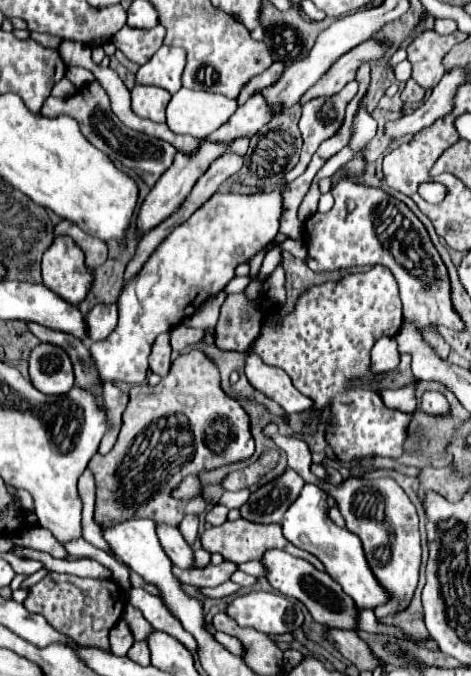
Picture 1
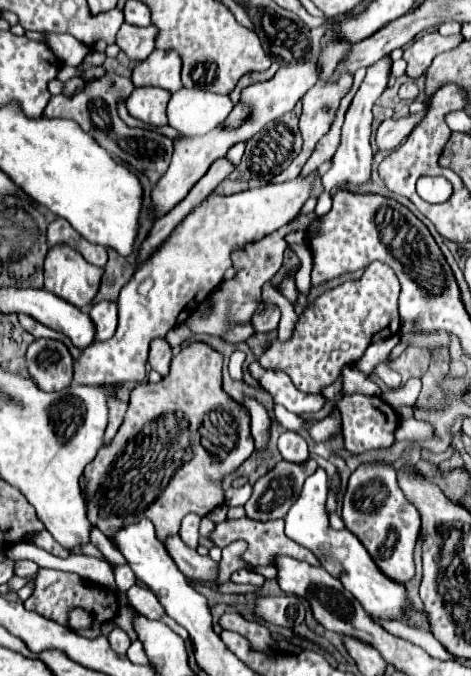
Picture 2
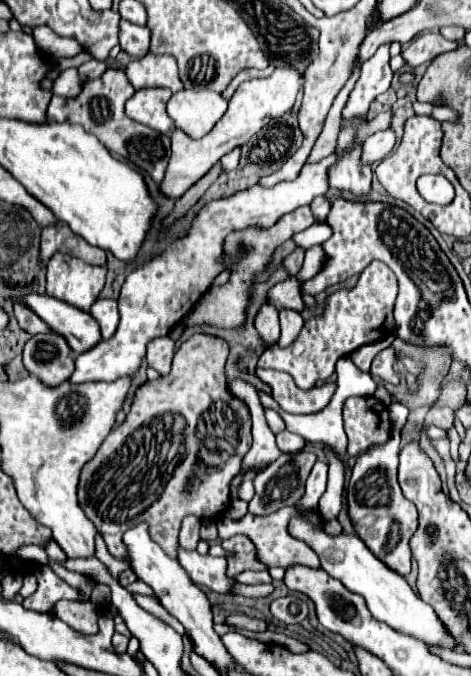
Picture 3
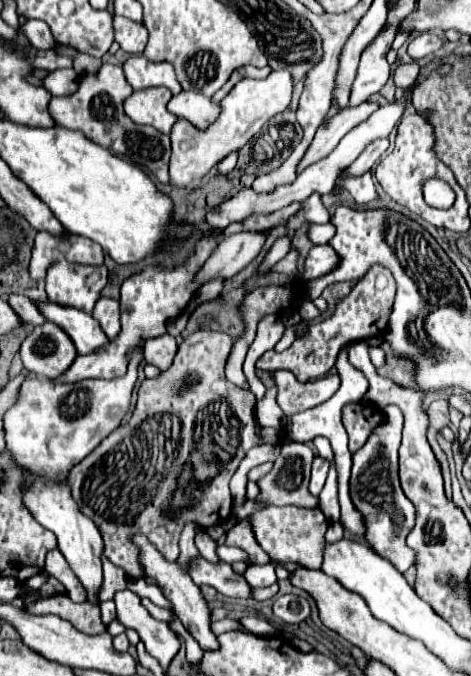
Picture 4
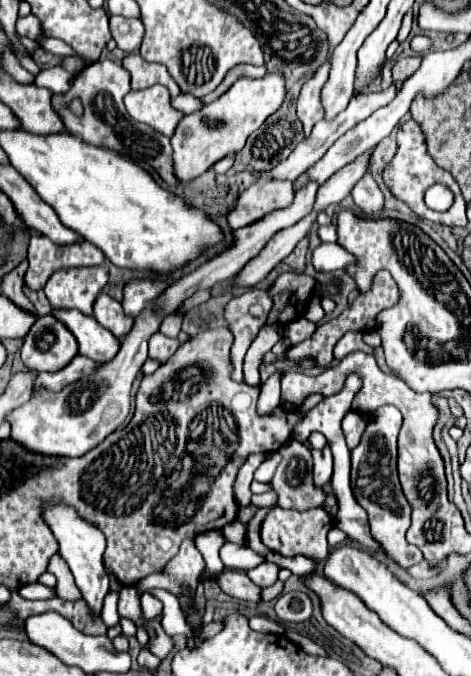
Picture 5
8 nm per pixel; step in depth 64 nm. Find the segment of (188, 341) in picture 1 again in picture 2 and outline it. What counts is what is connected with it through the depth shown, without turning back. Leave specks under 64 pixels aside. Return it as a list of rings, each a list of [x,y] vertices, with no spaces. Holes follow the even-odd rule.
[[[180,324],[174,330],[170,330],[170,334],[166,336],[166,340],[168,340],[168,344],[172,348],[176,348],[176,346],[182,346],[190,336],[192,336],[192,330],[188,330],[186,324]]]

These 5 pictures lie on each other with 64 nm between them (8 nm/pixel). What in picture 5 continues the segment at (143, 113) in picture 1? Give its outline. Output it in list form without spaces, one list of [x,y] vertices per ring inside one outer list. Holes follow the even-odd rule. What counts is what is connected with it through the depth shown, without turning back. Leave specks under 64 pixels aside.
[[[158,84],[136,92],[132,90],[124,98],[124,104],[134,120],[152,126],[164,136],[172,136],[178,122],[184,116],[170,106],[170,92],[166,90],[166,86],[158,86]]]

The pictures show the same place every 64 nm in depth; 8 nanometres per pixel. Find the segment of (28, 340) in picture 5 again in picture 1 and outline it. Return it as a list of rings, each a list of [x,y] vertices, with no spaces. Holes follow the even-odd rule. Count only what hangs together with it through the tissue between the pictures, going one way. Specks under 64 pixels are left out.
[[[38,344],[30,354],[30,380],[42,394],[66,394],[74,386],[68,354],[54,344]]]

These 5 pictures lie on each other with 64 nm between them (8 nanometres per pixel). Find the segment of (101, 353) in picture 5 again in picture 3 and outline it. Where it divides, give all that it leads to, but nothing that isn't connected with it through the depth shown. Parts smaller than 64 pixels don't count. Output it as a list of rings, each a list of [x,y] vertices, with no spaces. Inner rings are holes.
[[[36,292],[20,296],[18,302],[22,302],[22,306],[30,306],[30,310],[50,326],[50,330],[64,336],[76,354],[90,350],[102,340],[98,322],[88,312],[78,310],[76,306]]]

